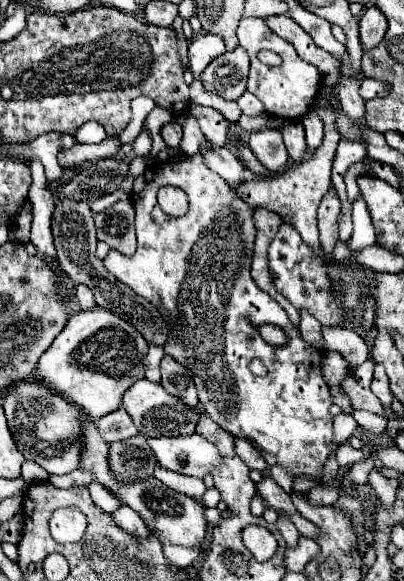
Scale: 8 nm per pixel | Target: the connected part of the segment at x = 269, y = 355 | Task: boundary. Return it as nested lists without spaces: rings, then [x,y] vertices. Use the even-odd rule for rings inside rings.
[[[200,155],[178,163],[156,163],[146,169],[134,179],[132,203],[136,209],[136,253],[126,257],[119,251],[108,251],[104,259],[108,273],[128,285],[134,293],[152,301],[160,313],[172,321],[174,339],[164,345],[164,351],[190,371],[198,389],[200,407],[212,421],[234,437],[250,439],[262,449],[260,453],[268,465],[282,465],[294,477],[308,475],[320,481],[324,463],[334,453],[334,417],[330,415],[332,395],[320,373],[322,353],[302,341],[298,327],[292,327],[284,309],[272,301],[268,293],[258,289],[250,277],[256,237],[252,207],[238,199],[234,189],[230,189],[220,175],[210,171]],[[164,185],[174,185],[186,191],[190,211],[184,217],[170,217],[160,209],[156,193]],[[264,323],[278,325],[288,335],[286,345],[276,349],[268,345],[258,333],[258,325]]]

